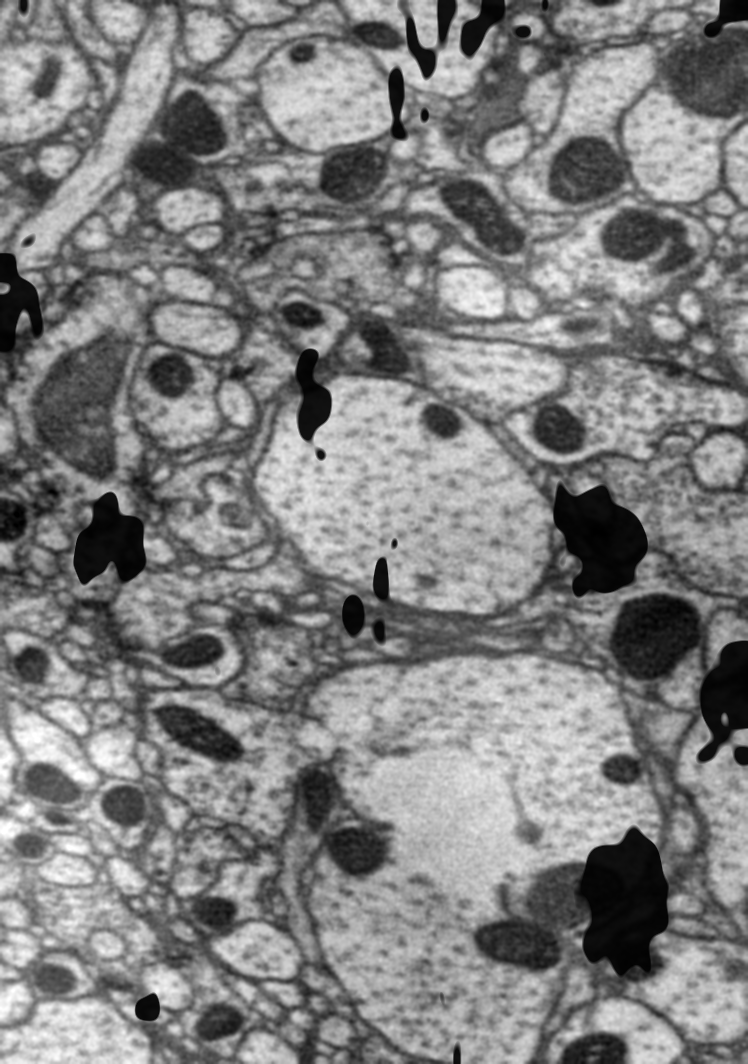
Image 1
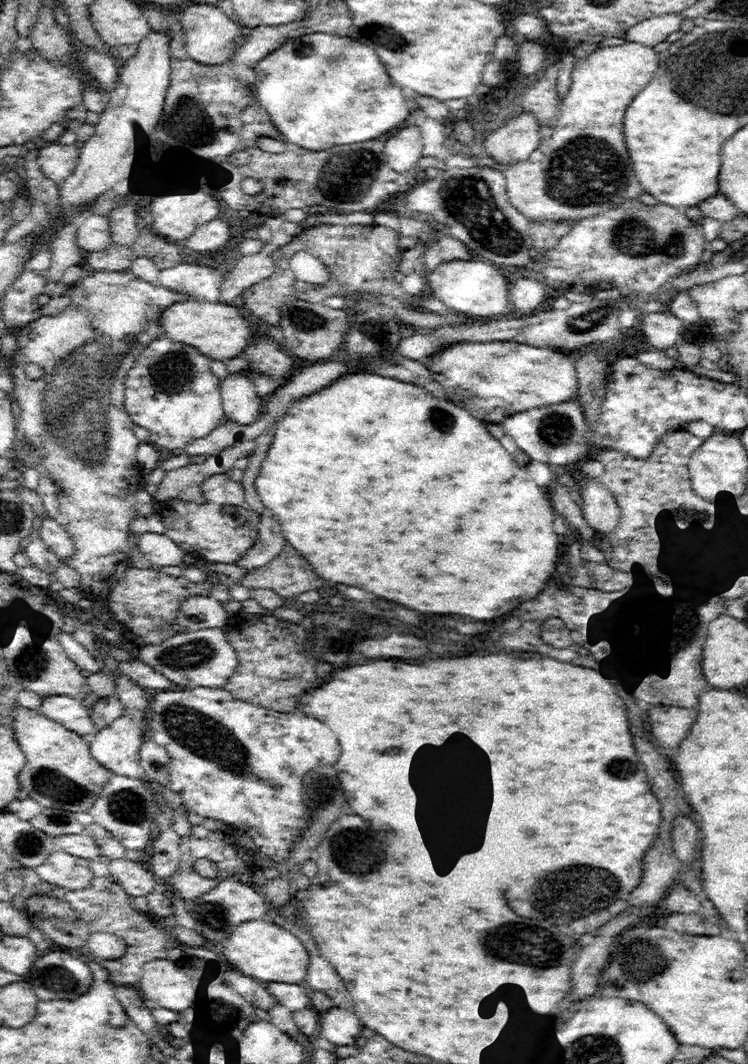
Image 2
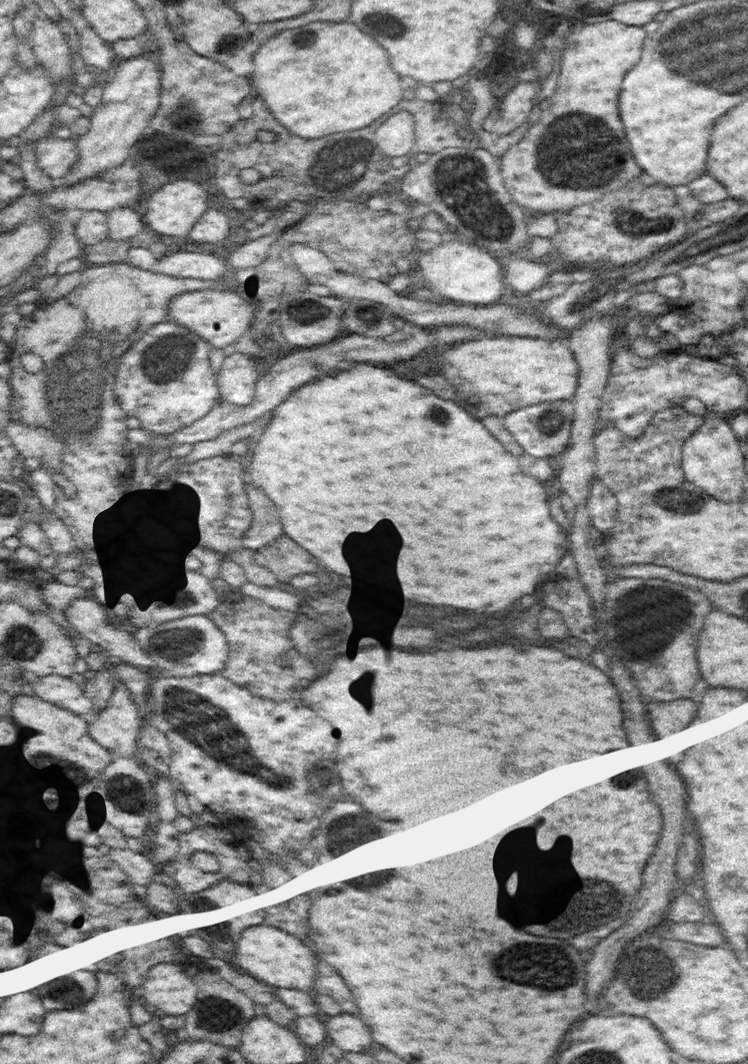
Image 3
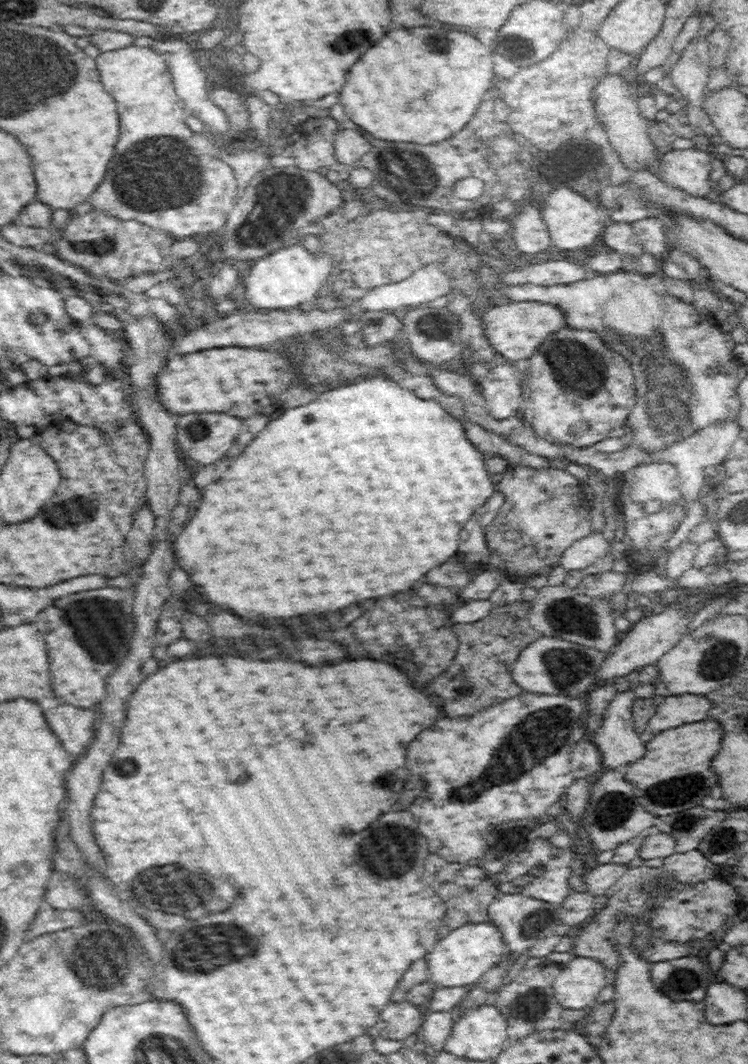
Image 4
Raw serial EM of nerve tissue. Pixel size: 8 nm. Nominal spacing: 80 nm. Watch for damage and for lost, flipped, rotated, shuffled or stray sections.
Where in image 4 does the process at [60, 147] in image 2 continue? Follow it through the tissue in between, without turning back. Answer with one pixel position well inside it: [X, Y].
[686, 170]

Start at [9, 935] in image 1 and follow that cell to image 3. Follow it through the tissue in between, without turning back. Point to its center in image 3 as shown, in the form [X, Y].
[9, 951]

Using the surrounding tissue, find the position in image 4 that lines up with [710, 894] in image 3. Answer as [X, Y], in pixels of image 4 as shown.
[41, 883]

